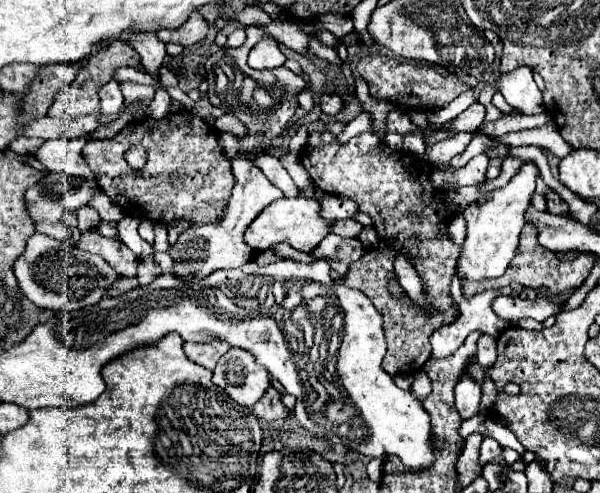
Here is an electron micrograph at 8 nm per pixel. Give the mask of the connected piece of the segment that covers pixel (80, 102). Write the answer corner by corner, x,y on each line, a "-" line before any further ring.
115,41
109,49
105,49
105,51
99,53
99,55
93,55
93,57
89,59
89,63
83,67
83,71
75,77
75,81
73,81
69,87
65,87
65,89
55,97
55,101
53,101
53,105
49,107
49,113
47,113
47,115
53,117
53,119
61,119
61,117
77,119
77,117
81,117
81,115
97,113
97,111
99,111
99,95
97,95
97,91
99,91
107,81
111,81
111,79
107,79
107,77
111,77
113,69
123,67
123,65
131,65
131,67
133,67
135,63
139,63
139,55
137,55
127,43

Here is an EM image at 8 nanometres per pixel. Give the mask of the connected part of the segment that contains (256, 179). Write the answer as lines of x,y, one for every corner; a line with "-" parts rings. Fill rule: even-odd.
245,157
233,159
233,175
235,175
235,187
227,203
227,209
223,211
223,219
219,219
217,223
207,223
207,225
193,223
187,231
179,233
177,243
171,247
169,255
175,261
175,267
171,273
183,279
183,283
189,283
187,277
203,279
217,269
241,267
243,263
247,263
253,251
251,247
247,247
247,243
243,243
243,231
255,219
255,215
259,215
259,211
267,207
267,203
273,203
275,199
283,197
283,193

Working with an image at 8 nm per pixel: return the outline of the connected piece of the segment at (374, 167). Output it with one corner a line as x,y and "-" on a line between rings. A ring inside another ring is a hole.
311,133
307,147
301,153
301,161
317,189
321,189
329,195
343,195
347,199
353,199
357,203
357,209
361,213
367,213
373,219
373,227
379,237
379,247
367,249
359,261
349,265
349,271
343,277
343,285
353,285
355,289
363,291
371,299
375,309
383,315
383,329
385,329
385,337
387,337
387,355
383,359
383,369
389,375
417,373
425,365
425,361
431,357
429,337
433,335
433,331
437,331
443,325
451,325
459,315
459,311
455,309
455,303
451,299
449,287
451,287
451,279
455,273
455,263
457,263
461,247
455,245
449,237
449,223
453,219
453,213
447,209
445,191
435,189
431,183
431,165
425,163
421,157
415,157
405,151
389,155
389,147
385,145
385,141
381,141
373,133
361,133
359,137
353,137
345,145
339,145
335,141
323,143
319,133
-
399,247
407,251
409,261
415,265
415,269
423,281
423,291
425,291
429,303
433,305
433,311
427,311
415,303
407,305
407,303
391,297
387,283
397,277
393,271
393,261
395,261
395,253

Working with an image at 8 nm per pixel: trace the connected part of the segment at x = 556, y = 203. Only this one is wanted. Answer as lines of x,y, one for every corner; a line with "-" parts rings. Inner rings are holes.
549,189
545,193
545,201
547,201
547,211
549,213
553,213
553,215
569,215
569,205
553,189

